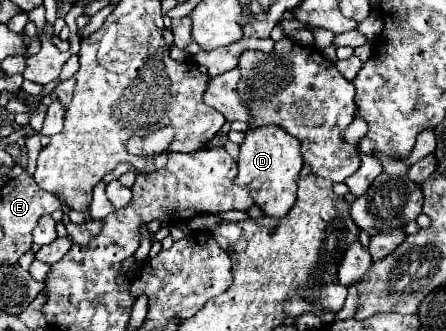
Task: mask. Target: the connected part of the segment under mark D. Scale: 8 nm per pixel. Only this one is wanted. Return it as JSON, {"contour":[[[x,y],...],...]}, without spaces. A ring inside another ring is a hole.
{"contour":[[[263,126],[263,128],[251,128],[245,132],[245,140],[241,144],[241,154],[237,158],[239,174],[235,182],[239,186],[257,184],[251,192],[255,204],[273,218],[285,216],[297,198],[297,180],[299,172],[303,168],[303,156],[299,152],[299,142],[293,136],[287,136],[281,128],[275,126]]]}

